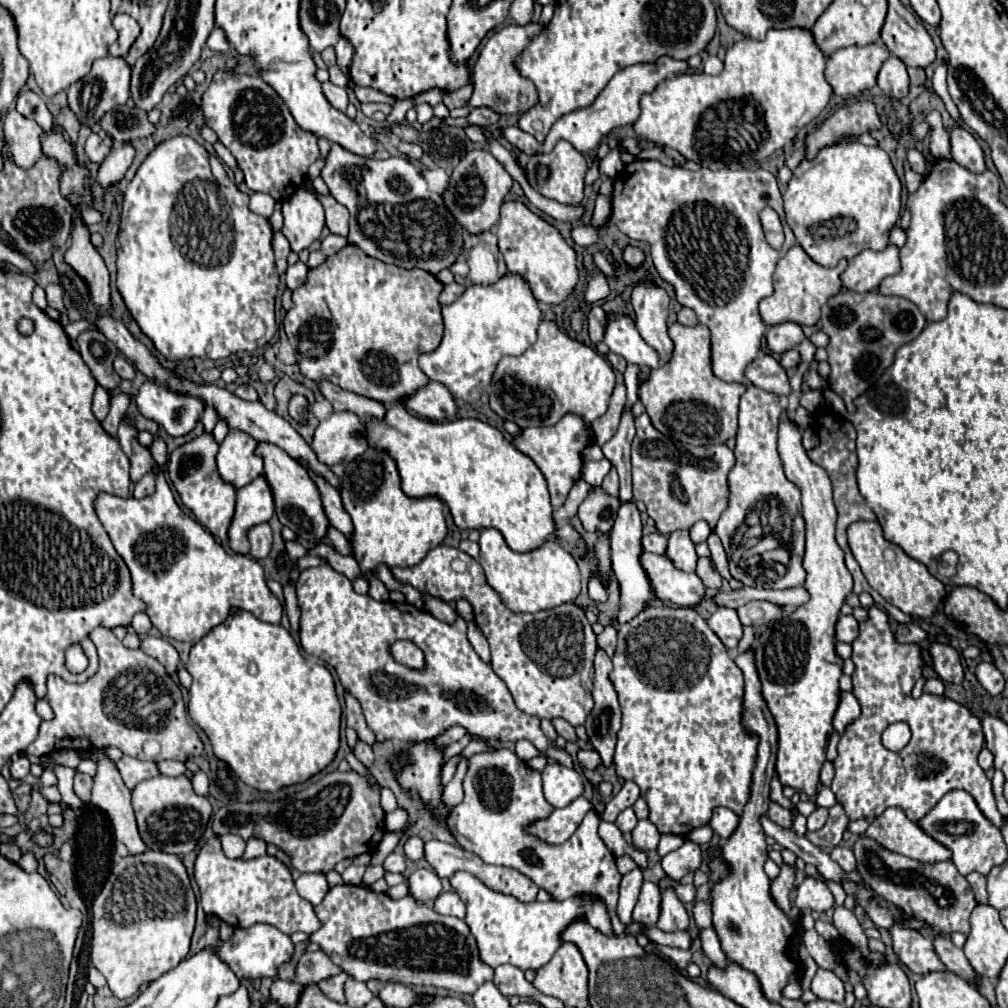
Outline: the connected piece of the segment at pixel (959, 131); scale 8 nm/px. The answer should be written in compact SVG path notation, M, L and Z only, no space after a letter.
M955 128L951 132L951 154L953 154L953 160L959 166L967 168L969 172L981 174L987 170L979 142L973 138L971 132L967 132L963 128Z

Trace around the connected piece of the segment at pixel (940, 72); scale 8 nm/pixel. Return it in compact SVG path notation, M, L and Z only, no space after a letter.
M939 66L939 68L935 70L935 74L933 74L933 90L935 90L935 92L937 92L937 96L943 100L943 104L945 104L945 108L947 108L947 112L951 114L951 118L959 122L961 114L959 114L957 106L953 104L953 100L951 100L949 92L947 92L947 82L945 82L945 76L947 76L947 68L945 68L945 66Z

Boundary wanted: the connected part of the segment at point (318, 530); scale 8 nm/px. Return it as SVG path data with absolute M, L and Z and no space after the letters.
M259 442L257 456L263 458L265 464L265 478L273 490L273 498L275 498L275 514L279 518L279 522L287 528L291 528L301 540L311 540L311 542L319 542L325 538L325 530L329 526L329 520L323 512L321 500L319 500L319 490L315 488L315 484L311 482L311 478L307 476L307 470L293 460L285 450L281 450L275 444L267 444L267 442Z

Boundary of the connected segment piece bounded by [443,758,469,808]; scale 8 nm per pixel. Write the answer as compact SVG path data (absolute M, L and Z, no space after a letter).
M463 758L461 762L459 762L459 766L457 766L457 772L455 772L455 776L453 776L453 780L445 786L445 790L443 790L443 802L451 808L451 806L455 806L455 804L459 804L461 800L463 800L463 776L465 776L465 772L467 772L467 766L469 766L469 760L467 758Z

